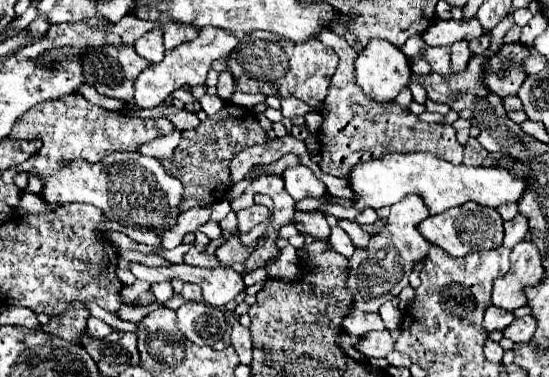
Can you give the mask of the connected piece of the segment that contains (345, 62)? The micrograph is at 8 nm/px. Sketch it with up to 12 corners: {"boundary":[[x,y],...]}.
{"boundary":[[357,51],[339,55],[319,131],[321,171],[347,177],[361,159],[431,151],[459,165],[451,125],[377,105],[353,81]]}

